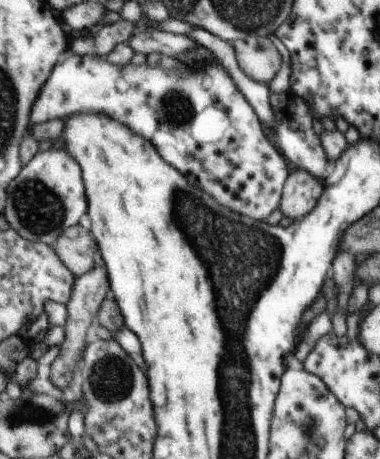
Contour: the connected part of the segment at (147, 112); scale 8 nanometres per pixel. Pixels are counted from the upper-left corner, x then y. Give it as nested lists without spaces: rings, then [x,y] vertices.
[[[68,53],[61,62],[58,62],[51,75],[48,77],[45,85],[45,91],[41,91],[41,101],[37,101],[37,105],[33,105],[30,115],[30,126],[33,124],[40,124],[49,120],[61,118],[62,120],[69,116],[75,116],[76,113],[81,111],[89,112],[95,111],[95,113],[103,113],[107,117],[117,119],[127,125],[129,129],[133,129],[133,133],[141,135],[141,137],[149,137],[149,141],[153,141],[153,145],[157,145],[157,153],[161,153],[161,157],[165,157],[165,161],[169,161],[169,165],[173,165],[173,169],[181,169],[181,175],[183,177],[189,177],[189,181],[193,181],[193,186],[196,186],[200,190],[209,194],[209,197],[213,198],[213,201],[219,202],[222,206],[225,206],[228,210],[241,214],[242,216],[253,218],[254,220],[261,221],[265,219],[273,209],[277,209],[277,203],[279,201],[279,195],[283,195],[283,187],[287,182],[287,165],[283,161],[283,157],[277,153],[277,149],[269,143],[269,139],[265,137],[263,129],[261,129],[260,118],[257,117],[257,113],[253,113],[253,108],[249,107],[248,100],[244,97],[244,94],[237,89],[236,83],[229,77],[228,71],[216,62],[209,63],[201,69],[192,69],[184,72],[178,72],[177,70],[167,70],[157,66],[150,66],[147,64],[133,65],[114,65],[107,62],[104,58],[97,56],[80,56],[73,53]]]

